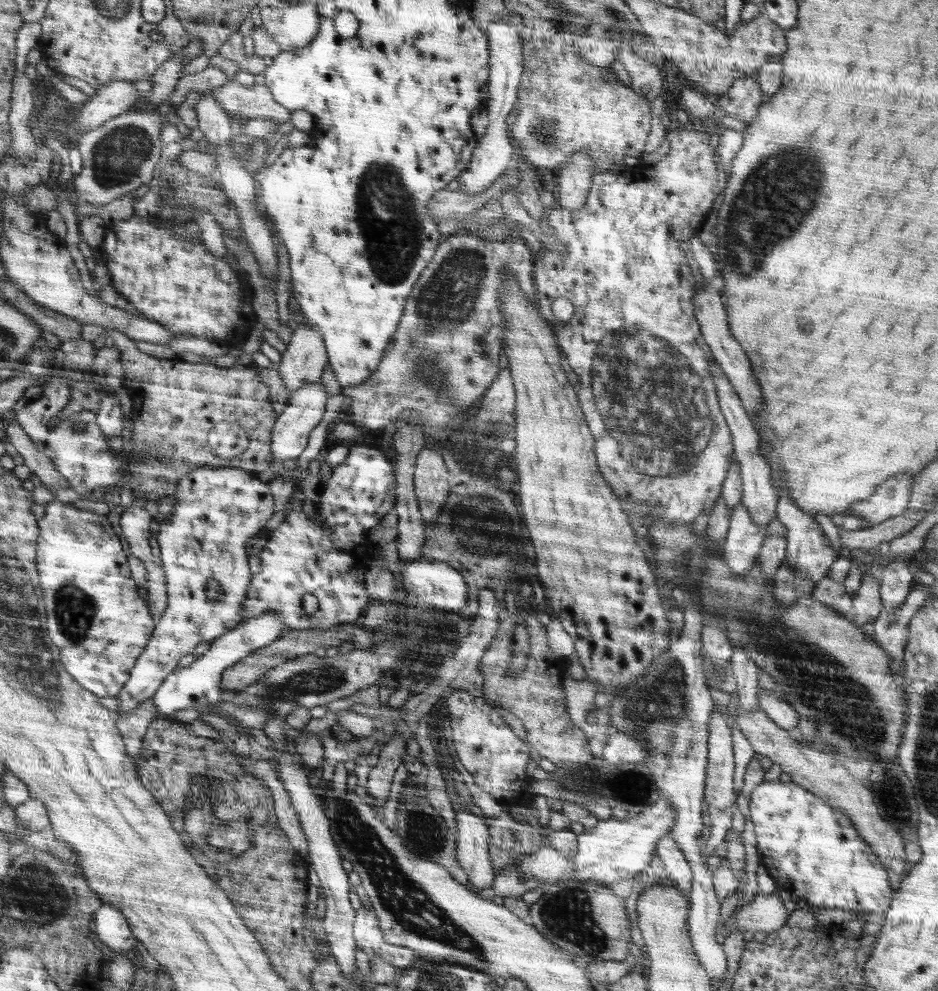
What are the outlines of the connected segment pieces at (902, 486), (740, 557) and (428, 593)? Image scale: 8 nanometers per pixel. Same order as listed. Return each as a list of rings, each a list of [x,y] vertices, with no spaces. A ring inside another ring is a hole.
[[[900,474],[900,478],[884,482],[884,486],[880,486],[872,498],[856,502],[856,510],[852,510],[851,515],[866,518],[866,522],[874,526],[902,514],[910,504],[913,484],[914,476]]]
[[[742,502],[736,503],[731,510],[723,544],[723,557],[735,575],[742,576],[758,561],[765,537],[765,530],[753,523]]]
[[[416,558],[405,560],[400,566],[403,585],[410,596],[446,612],[455,612],[467,605],[467,584],[446,563]]]

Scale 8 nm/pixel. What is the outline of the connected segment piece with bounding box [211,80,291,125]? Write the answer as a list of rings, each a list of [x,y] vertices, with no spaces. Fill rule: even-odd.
[[[231,80],[211,92],[234,118],[271,118],[282,125],[289,123],[291,111],[274,100],[266,85],[254,83],[244,87],[236,80]]]

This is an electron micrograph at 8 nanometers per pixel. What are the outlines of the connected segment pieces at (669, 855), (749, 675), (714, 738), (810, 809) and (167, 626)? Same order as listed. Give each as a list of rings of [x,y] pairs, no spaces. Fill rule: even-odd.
[[[670,835],[662,837],[654,853],[659,855],[665,864],[668,881],[672,883],[672,886],[689,893],[693,883],[693,872],[676,841]]]
[[[740,647],[733,648],[730,668],[732,668],[732,678],[736,680],[739,702],[742,703],[746,711],[758,709],[759,668],[752,663],[752,656],[748,656],[748,652]]]
[[[716,708],[710,719],[709,754],[706,775],[707,801],[718,810],[732,807],[738,792],[734,791],[735,758],[731,727]]]
[[[780,780],[764,781],[756,786],[749,807],[759,860],[770,873],[777,889],[787,890],[801,905],[810,903],[814,907],[856,912],[886,912],[890,908],[894,892],[890,885],[889,871],[844,811],[832,807],[826,799],[800,787],[798,783],[784,783]]]
[[[204,466],[198,470],[192,470],[180,481],[176,496],[179,500],[176,505],[176,512],[170,514],[168,516],[169,519],[165,519],[160,526],[156,527],[156,534],[162,552],[160,557],[162,558],[162,565],[165,568],[167,579],[169,580],[169,607],[161,616],[160,622],[157,623],[155,637],[152,638],[152,641],[144,652],[143,657],[139,659],[139,664],[133,671],[131,681],[127,683],[124,690],[118,696],[118,700],[120,700],[120,708],[117,712],[113,713],[117,720],[122,716],[126,716],[126,714],[132,714],[132,712],[138,710],[144,702],[154,699],[156,693],[159,692],[160,687],[178,669],[178,666],[180,666],[180,660],[182,660],[186,655],[195,654],[198,644],[202,642],[212,643],[218,640],[218,638],[224,637],[224,634],[228,634],[228,632],[236,628],[236,625],[240,624],[243,618],[243,610],[246,608],[246,603],[244,602],[246,602],[248,598],[248,590],[250,590],[250,584],[253,578],[252,574],[250,574],[250,568],[248,568],[248,554],[246,554],[246,550],[244,550],[244,542],[246,542],[248,538],[256,536],[256,534],[266,526],[266,522],[270,520],[270,516],[274,514],[274,500],[272,500],[274,494],[272,493],[271,488],[268,488],[264,482],[260,482],[258,478],[252,478],[250,472],[244,472],[241,468],[236,467]],[[212,579],[217,580],[223,586],[222,589],[225,593],[220,600],[212,600],[208,594],[209,585],[211,584]]]

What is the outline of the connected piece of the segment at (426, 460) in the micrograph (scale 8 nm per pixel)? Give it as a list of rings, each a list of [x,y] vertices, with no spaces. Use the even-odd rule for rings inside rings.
[[[421,450],[413,468],[413,485],[423,523],[432,524],[443,510],[450,493],[448,470],[438,452]]]

